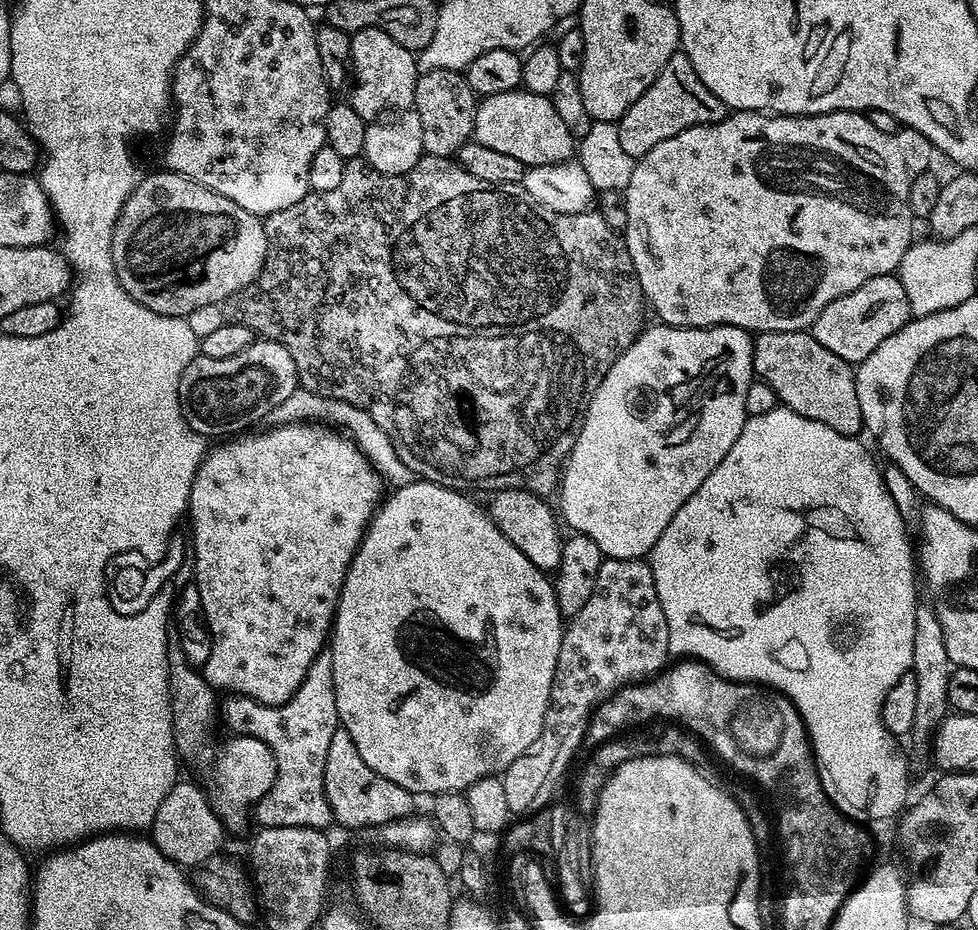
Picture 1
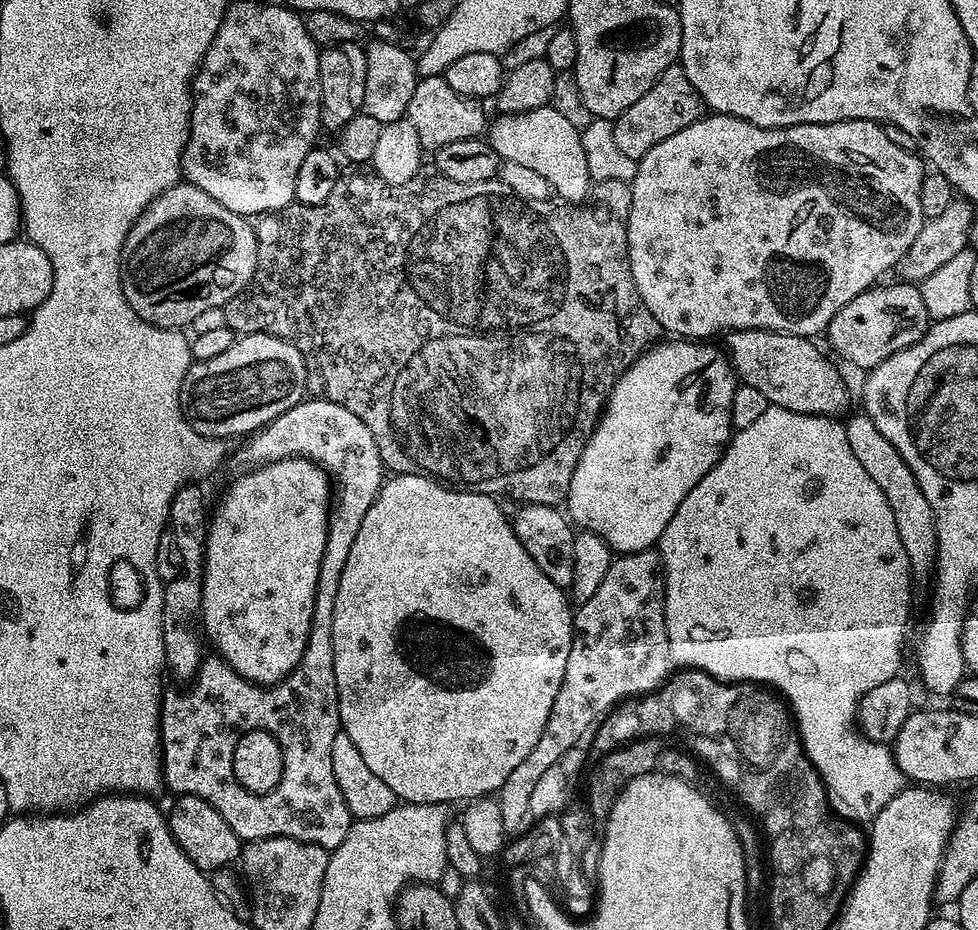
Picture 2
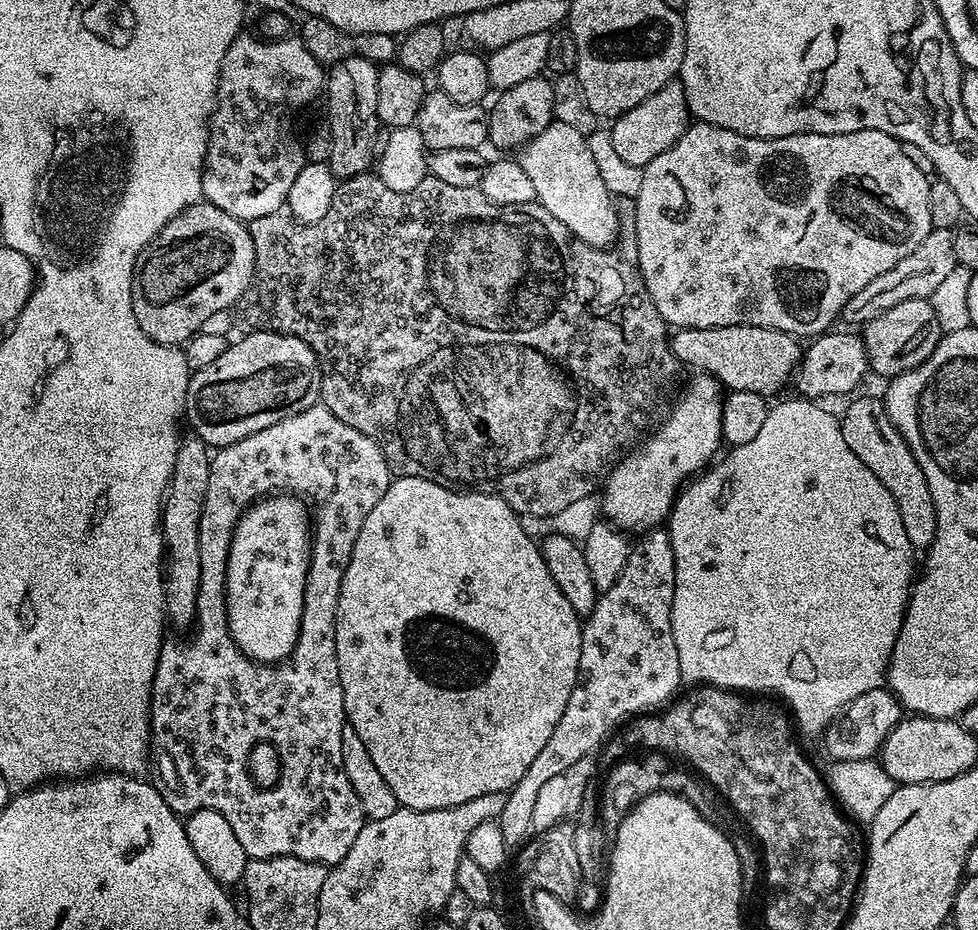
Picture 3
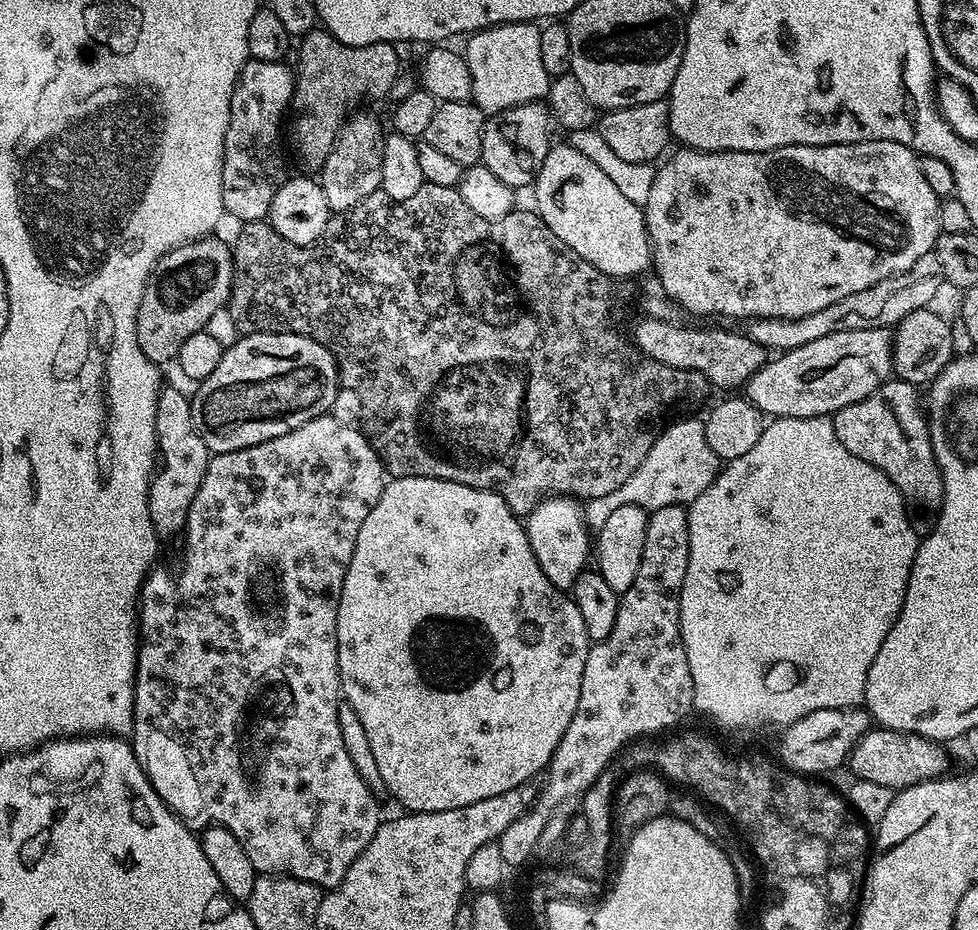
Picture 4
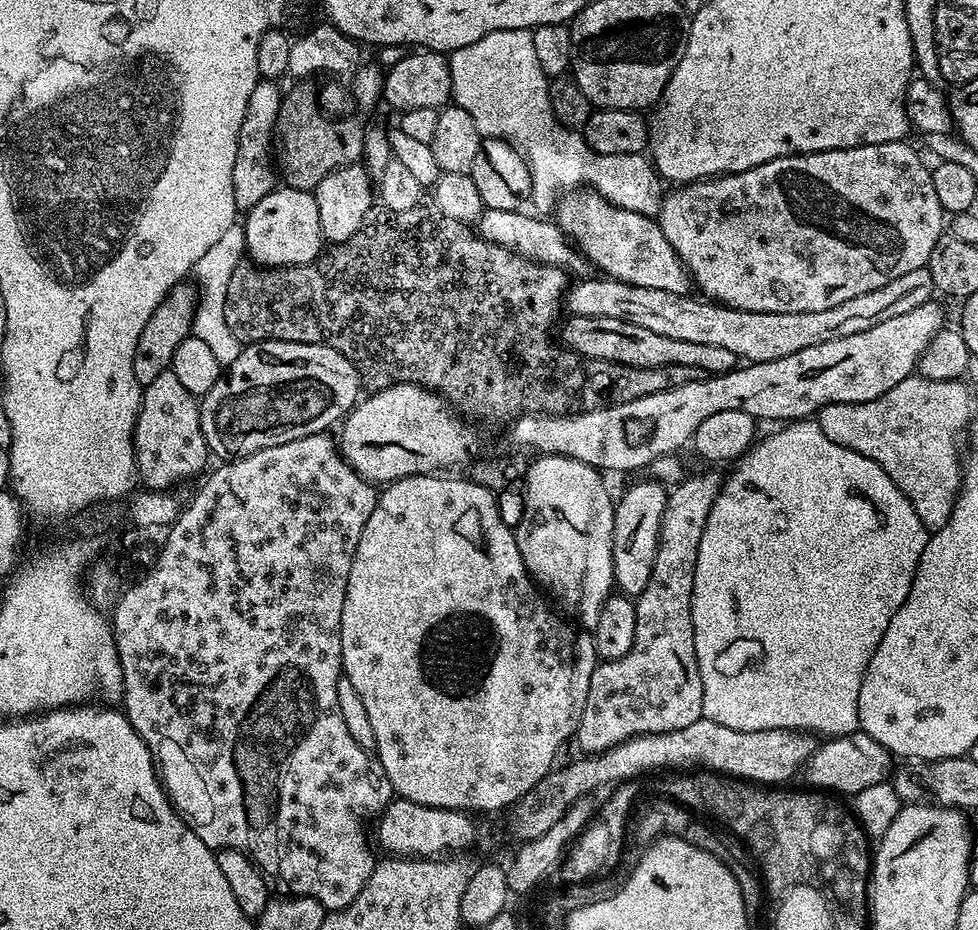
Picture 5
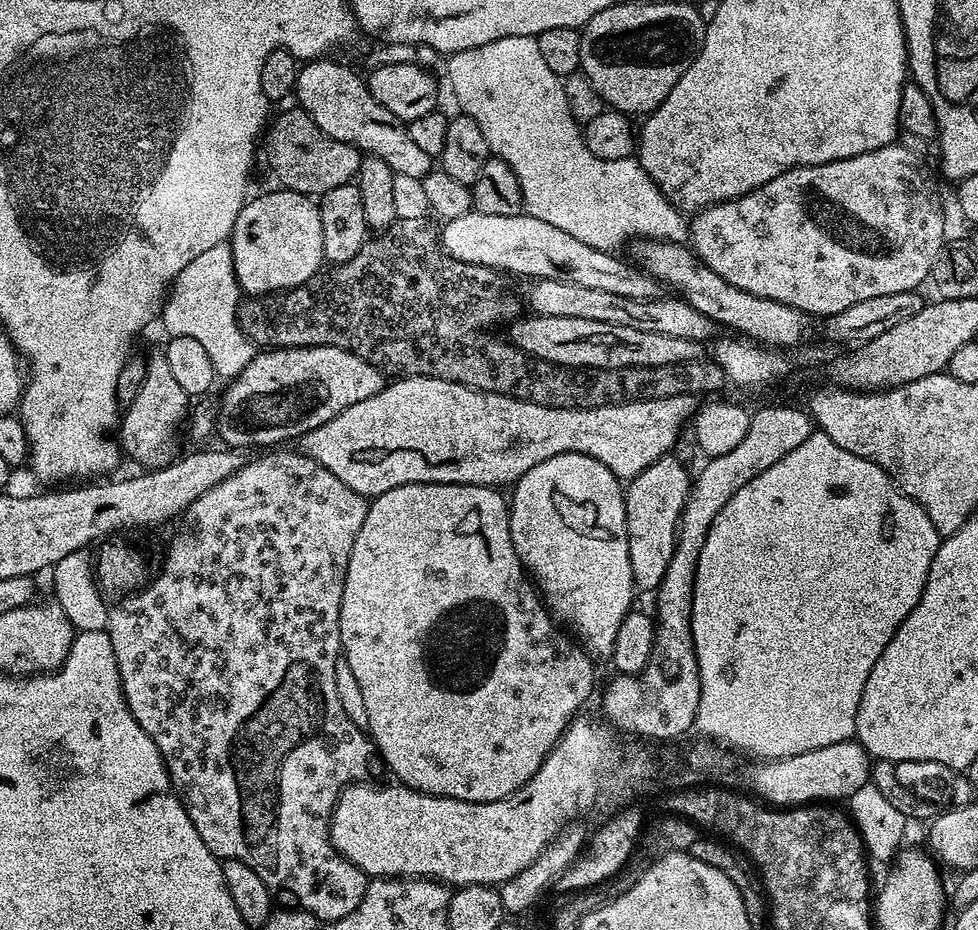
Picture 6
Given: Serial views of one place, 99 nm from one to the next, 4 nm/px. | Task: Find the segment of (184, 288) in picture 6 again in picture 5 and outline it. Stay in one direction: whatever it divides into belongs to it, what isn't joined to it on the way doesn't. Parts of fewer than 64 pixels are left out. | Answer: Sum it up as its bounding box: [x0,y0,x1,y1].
[191,223,247,366]

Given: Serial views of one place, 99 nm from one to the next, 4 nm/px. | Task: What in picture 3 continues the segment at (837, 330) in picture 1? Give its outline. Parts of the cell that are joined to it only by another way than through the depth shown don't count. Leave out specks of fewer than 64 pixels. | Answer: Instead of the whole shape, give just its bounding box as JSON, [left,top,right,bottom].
[862,299,942,378]

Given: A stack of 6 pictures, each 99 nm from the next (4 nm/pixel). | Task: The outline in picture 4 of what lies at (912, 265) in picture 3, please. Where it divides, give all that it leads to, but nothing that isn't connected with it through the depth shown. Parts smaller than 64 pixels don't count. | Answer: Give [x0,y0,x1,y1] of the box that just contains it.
[746,254,946,353]

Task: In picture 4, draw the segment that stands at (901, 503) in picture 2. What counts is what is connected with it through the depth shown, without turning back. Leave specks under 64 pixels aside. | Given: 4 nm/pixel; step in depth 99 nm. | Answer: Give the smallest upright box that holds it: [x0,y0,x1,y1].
[830,378,944,509]

